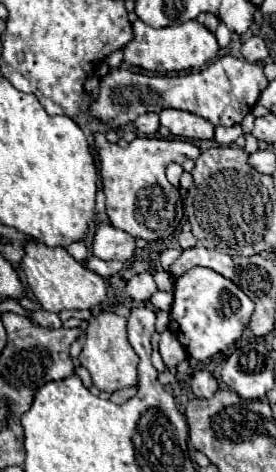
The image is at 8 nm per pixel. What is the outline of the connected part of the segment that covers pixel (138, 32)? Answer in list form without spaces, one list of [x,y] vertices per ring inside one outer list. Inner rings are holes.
[[[143,21],[133,23],[133,41],[123,47],[123,57],[129,65],[141,67],[145,71],[153,71],[159,75],[167,75],[173,71],[185,71],[185,69],[199,69],[205,63],[209,63],[219,51],[215,35],[205,29],[197,21],[187,21],[177,27],[149,27]]]

